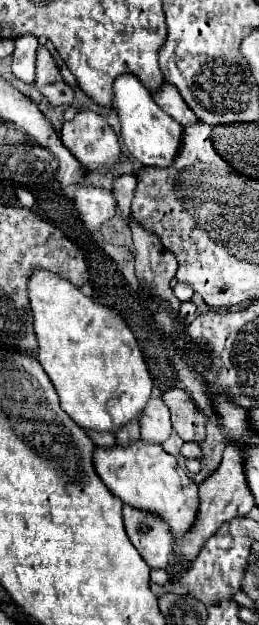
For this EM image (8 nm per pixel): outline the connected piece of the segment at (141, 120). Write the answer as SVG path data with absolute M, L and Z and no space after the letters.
M123 73L115 79L111 107L119 117L121 137L125 141L125 147L129 149L129 153L143 165L169 167L179 149L183 127L175 119L167 117L167 113L163 113L163 109L159 109L159 105L155 105L151 93L135 75Z

